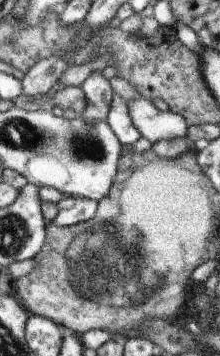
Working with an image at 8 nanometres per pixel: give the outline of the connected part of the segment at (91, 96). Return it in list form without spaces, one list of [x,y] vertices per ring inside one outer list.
[[[102,70],[91,71],[79,88],[86,98],[86,108],[81,114],[82,120],[86,124],[106,121],[110,100],[112,100],[112,90],[108,79],[102,75]]]

